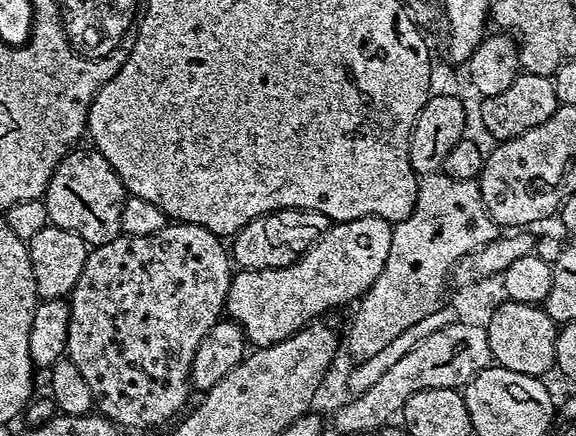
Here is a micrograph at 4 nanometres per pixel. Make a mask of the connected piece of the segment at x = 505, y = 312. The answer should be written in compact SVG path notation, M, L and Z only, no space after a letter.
M504 300L501 301L494 309L493 315L491 316L490 321L486 325L488 329L488 337L490 338L490 348L493 356L493 361L502 368L514 370L515 373L522 373L526 376L538 376L545 377L546 373L550 370L553 371L556 362L556 337L558 335L558 328L554 320L550 319L548 315L544 312L543 307L539 305L518 303L516 301Z

